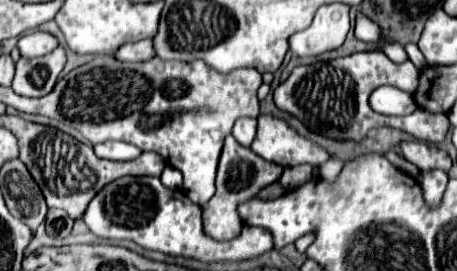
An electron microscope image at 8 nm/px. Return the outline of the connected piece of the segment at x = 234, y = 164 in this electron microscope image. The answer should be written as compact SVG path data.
M228 135L226 141L224 141L220 163L218 163L216 193L206 203L206 207L202 207L204 231L210 233L210 237L220 239L220 241L234 239L240 233L240 227L242 227L242 221L238 219L238 211L236 211L238 205L248 201L248 199L252 199L254 195L258 195L270 183L278 181L282 171L284 171L282 165L274 165L274 163L268 163L268 161L262 161L252 149L238 145L236 139L232 135Z

